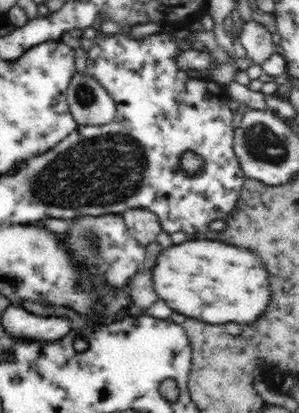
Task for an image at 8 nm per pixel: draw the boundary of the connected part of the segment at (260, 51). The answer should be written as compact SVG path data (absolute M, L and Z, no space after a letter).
M252 19L242 25L239 41L247 52L247 58L251 58L256 64L261 65L271 54L275 53L272 33Z

